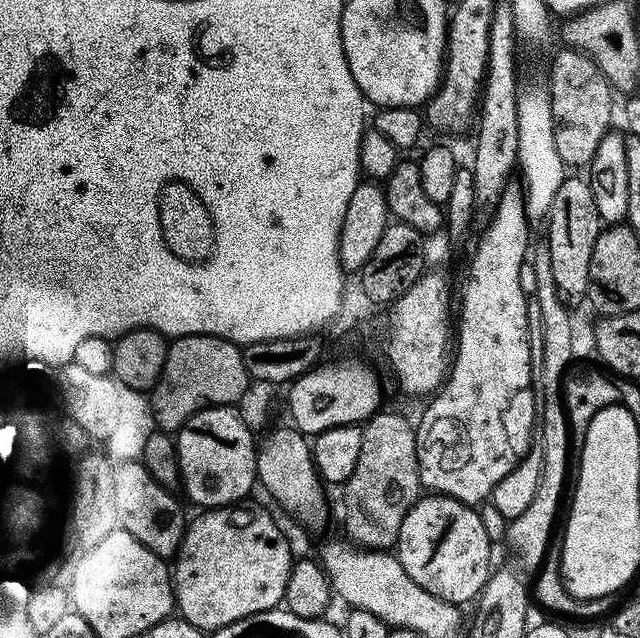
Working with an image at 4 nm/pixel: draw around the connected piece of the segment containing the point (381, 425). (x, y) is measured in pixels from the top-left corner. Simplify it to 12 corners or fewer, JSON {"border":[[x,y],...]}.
{"border":[[413,421],[361,427],[364,542],[388,550],[422,495]]}

